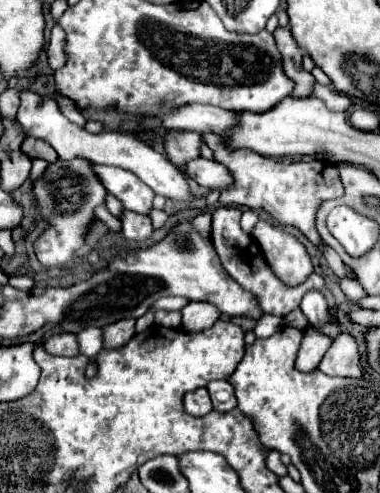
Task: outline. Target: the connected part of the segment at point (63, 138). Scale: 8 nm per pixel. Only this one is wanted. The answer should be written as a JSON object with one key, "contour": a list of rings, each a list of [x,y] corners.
{"contour":[[[21,91],[21,105],[17,111],[17,121],[21,123],[23,131],[29,137],[37,137],[53,145],[57,155],[61,159],[73,159],[73,157],[83,157],[89,159],[91,163],[99,165],[113,165],[127,169],[135,173],[145,185],[149,185],[157,195],[163,195],[167,199],[173,199],[177,203],[189,203],[193,199],[193,191],[187,183],[187,179],[181,175],[181,171],[171,165],[161,153],[157,153],[153,147],[143,143],[141,139],[127,135],[127,133],[117,133],[117,131],[101,131],[101,133],[89,133],[83,127],[77,127],[71,123],[67,117],[63,117],[57,101],[49,97],[41,97],[31,91]]]}

